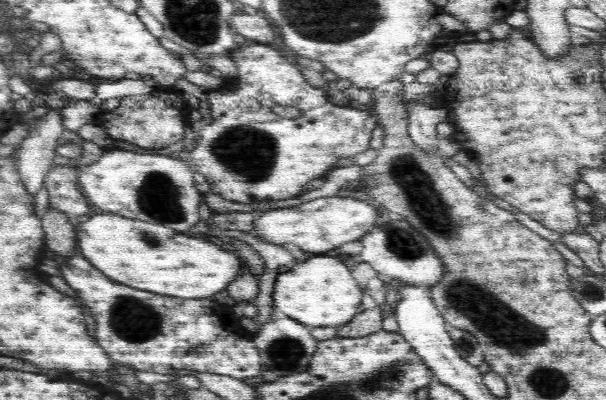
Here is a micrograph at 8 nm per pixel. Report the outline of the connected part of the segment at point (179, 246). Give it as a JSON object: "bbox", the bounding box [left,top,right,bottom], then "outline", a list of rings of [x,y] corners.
{"bbox":[76,212,243,299],"outline":[[[111,212],[95,213],[76,227],[77,249],[91,265],[107,277],[159,295],[183,299],[207,299],[227,289],[239,275],[243,261],[237,255],[221,248],[221,242],[209,242],[209,237],[187,237],[183,232],[169,229],[161,223],[150,223],[123,217]]]}

